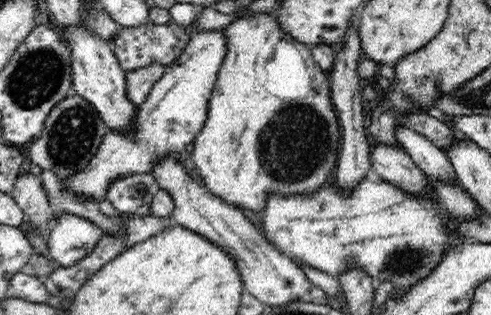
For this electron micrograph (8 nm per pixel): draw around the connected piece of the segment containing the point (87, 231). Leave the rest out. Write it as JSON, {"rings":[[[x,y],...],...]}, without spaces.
{"rings":[[[58,213],[46,235],[49,253],[57,265],[73,265],[91,253],[102,233],[102,229],[90,219]]]}

